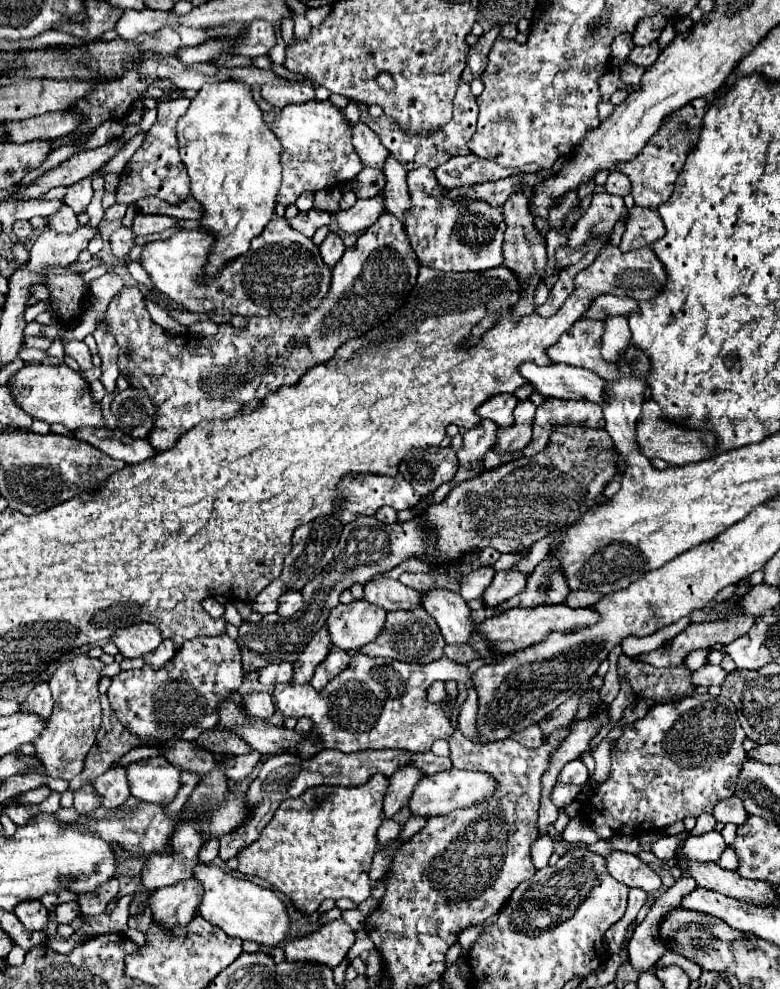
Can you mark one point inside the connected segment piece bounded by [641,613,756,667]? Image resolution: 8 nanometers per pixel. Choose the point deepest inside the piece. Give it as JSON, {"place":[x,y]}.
{"place":[703,635]}

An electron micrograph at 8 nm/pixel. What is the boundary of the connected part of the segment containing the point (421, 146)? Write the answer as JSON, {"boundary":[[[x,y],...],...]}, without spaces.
{"boundary":[[[461,81],[459,83],[459,89],[455,93],[455,103],[453,103],[453,119],[451,123],[447,123],[443,129],[439,129],[437,133],[429,135],[429,137],[411,137],[411,135],[405,135],[397,123],[383,115],[379,119],[371,119],[369,113],[367,113],[367,105],[361,105],[361,121],[367,123],[381,139],[381,143],[389,149],[389,153],[407,169],[417,169],[417,167],[429,167],[429,169],[435,169],[439,165],[443,165],[445,161],[449,161],[453,155],[467,155],[469,149],[467,149],[467,141],[471,139],[471,135],[475,133],[475,125],[477,125],[477,113],[479,113],[479,105],[477,105],[477,99],[475,95],[471,93],[469,89],[469,83]]]}

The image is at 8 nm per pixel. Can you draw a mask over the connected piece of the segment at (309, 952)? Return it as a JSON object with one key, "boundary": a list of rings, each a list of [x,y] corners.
{"boundary":[[[337,919],[307,937],[289,939],[285,943],[285,957],[287,961],[315,961],[335,969],[351,949],[353,941],[355,931],[345,923],[345,919]]]}

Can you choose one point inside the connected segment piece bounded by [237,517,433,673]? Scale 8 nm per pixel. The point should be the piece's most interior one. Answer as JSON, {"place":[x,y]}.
{"place":[366,548]}

